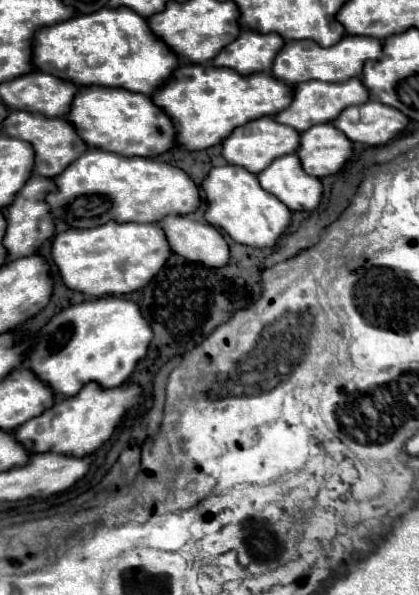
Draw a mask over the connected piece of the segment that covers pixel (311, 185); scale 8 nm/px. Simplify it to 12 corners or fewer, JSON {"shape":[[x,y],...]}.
{"shape":[[296,153],[258,173],[260,185],[292,211],[312,211],[322,181]]}

